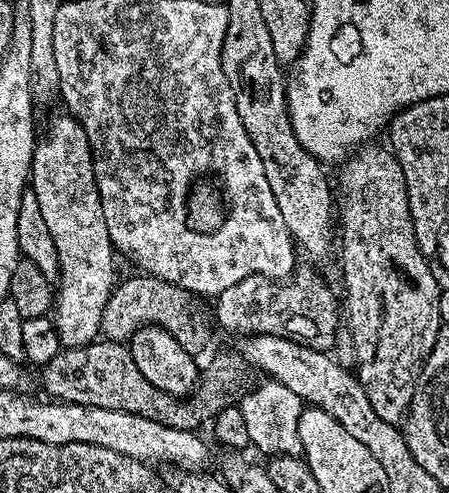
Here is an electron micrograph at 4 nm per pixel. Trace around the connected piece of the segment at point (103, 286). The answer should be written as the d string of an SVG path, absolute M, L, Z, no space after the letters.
M63 115L51 119L50 126L46 129L46 138L43 136L34 147L29 184L36 195L36 200L40 202L40 212L43 213L48 232L52 235L52 243L56 243L56 255L60 263L56 296L53 298L52 306L58 338L67 349L88 345L102 332L104 307L116 284L116 276L114 277L116 250L108 235L108 223L104 223L104 207L100 203L96 187L94 156L90 150L88 135L75 117Z

